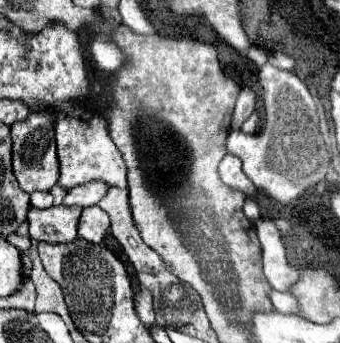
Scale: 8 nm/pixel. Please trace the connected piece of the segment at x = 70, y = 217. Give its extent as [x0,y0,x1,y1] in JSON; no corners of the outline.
[27,205,81,243]

